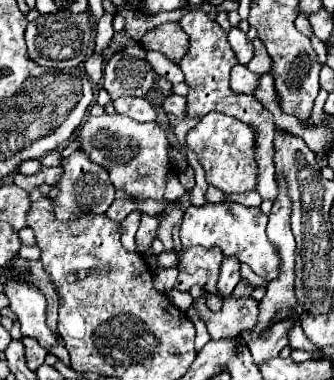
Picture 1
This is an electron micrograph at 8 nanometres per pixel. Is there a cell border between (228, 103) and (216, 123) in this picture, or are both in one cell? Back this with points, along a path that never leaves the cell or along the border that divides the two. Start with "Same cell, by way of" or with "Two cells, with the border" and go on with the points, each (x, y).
Two cells, with the border (201, 118), (214, 111), (220, 112), (247, 123), (255, 131), (256, 144), (254, 155), (257, 173), (255, 189)

